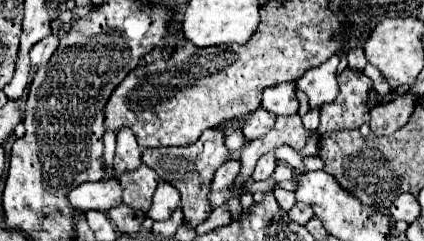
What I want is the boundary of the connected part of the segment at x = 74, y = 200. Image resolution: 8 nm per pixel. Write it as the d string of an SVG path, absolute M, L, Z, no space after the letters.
M116 179L82 183L68 193L68 201L76 211L108 211L108 207L114 207L114 203L122 201L122 189Z

